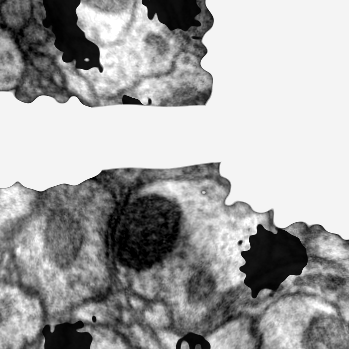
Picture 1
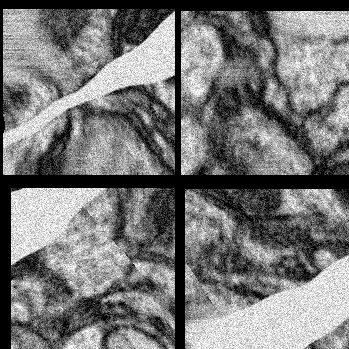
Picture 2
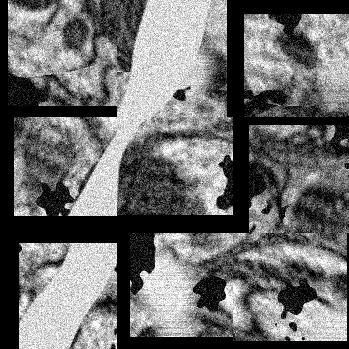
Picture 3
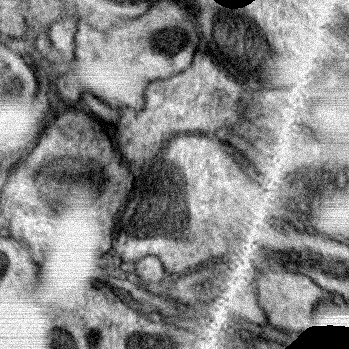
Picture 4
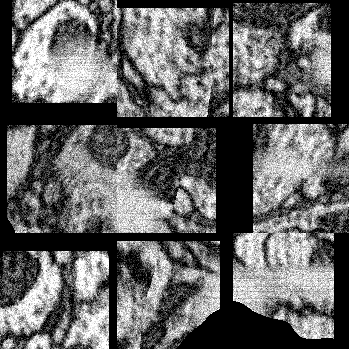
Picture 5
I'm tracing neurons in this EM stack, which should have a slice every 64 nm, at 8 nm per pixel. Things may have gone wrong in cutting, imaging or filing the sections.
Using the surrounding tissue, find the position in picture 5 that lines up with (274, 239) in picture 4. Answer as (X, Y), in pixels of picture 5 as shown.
(320, 207)

